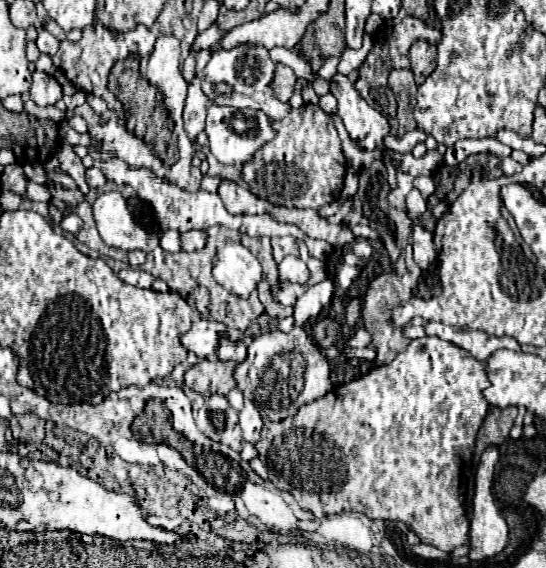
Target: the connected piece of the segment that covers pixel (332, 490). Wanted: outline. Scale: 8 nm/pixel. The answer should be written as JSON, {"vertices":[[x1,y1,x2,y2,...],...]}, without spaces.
{"vertices":[[422,337,414,339,404,353,400,353,390,365,374,367,368,375,354,379,324,397,302,405,298,413,292,419,272,423,266,421,260,433,260,441,254,445,258,449,260,459,268,467,268,479,278,487,294,495,294,499,300,503,302,509,312,511,316,517,322,515,332,515,332,513,342,513,342,511,358,511,368,515,370,519,390,519,390,521,404,521,418,537,422,543,434,545,442,551,454,551,460,545,468,545,470,541,470,521,466,517,464,509,464,471,470,469,472,461,472,447,474,447,474,437,490,409,488,401,482,397,482,389,486,389,486,373,482,369,482,363,470,357,464,349,458,349,456,345,450,345,438,337]]}

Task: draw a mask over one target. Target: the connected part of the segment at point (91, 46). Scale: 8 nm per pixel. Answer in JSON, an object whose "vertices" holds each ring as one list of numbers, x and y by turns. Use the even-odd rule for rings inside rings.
{"vertices":[[94,21,92,25,88,25,84,29,84,35,78,43,70,43,70,41,60,41,60,47,56,51,56,55,52,57,56,69,60,69,68,81,82,89,84,93,92,93,96,97,102,97,110,109,114,111,120,111,122,109,122,103,118,101,118,97,108,89,108,73,112,69,112,65,118,61,118,59,124,59,128,57,130,53,137,53,140,60,143,57,149,57,154,49,154,31,150,31,148,27,144,25,136,25,134,29,126,31,126,33,120,33,120,31,114,31,114,29,108,29,104,27,100,21]]}

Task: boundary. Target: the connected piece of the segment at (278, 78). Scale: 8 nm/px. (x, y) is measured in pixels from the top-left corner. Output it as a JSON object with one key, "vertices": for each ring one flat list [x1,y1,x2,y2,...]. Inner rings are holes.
{"vertices":[[276,63,276,73,274,73,274,93,280,101,288,101,294,95,294,85,296,85,296,75,288,65]]}

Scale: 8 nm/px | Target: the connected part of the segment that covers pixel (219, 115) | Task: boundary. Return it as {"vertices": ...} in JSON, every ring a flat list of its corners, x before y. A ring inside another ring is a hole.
{"vertices":[[210,105,206,115,206,135,210,139,210,151,220,163,244,165,246,161,250,161,256,149,260,149,266,141,274,137,274,131,270,127,270,119,264,113,248,109,248,119,246,119,246,115,240,109]]}

